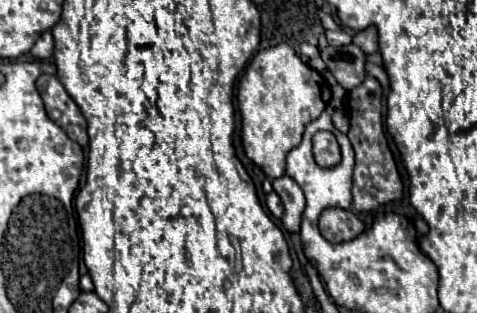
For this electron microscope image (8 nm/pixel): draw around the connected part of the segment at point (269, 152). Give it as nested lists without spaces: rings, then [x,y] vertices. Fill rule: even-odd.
[[[288,43],[260,49],[252,57],[238,87],[238,107],[242,113],[242,145],[246,157],[252,159],[268,177],[272,179],[280,177],[286,169],[286,153],[296,145],[300,145],[304,127],[326,109],[328,101],[330,101],[330,85],[326,83],[326,79],[316,69],[306,65]]]

